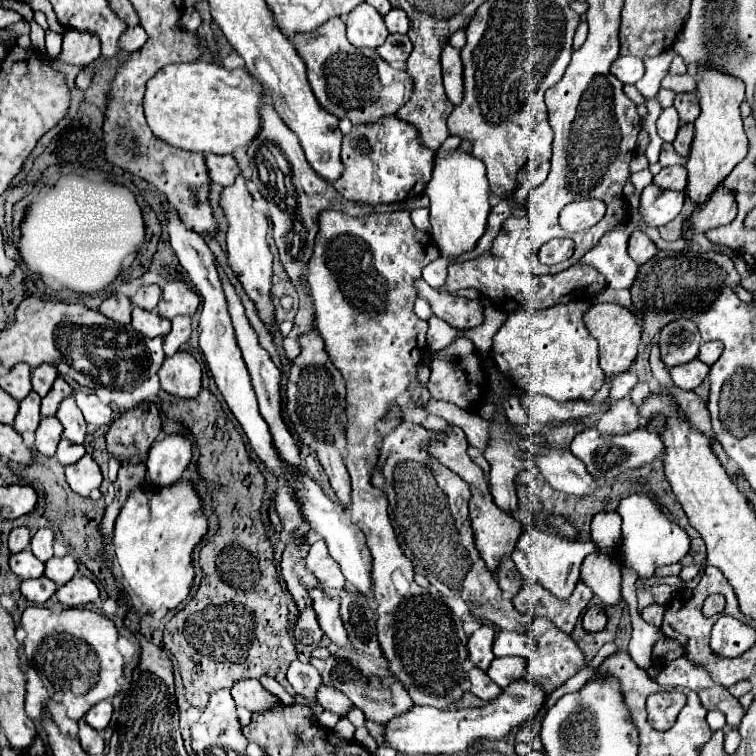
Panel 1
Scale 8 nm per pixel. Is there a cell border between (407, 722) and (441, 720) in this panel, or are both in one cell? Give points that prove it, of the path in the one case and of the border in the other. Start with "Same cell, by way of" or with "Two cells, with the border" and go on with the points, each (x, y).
Same cell, by way of (424, 721)

